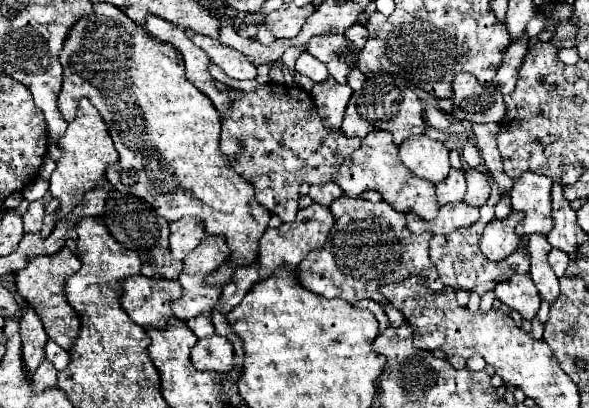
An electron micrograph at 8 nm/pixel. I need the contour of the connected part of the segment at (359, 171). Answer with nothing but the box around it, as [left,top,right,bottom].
[332,130,440,220]

